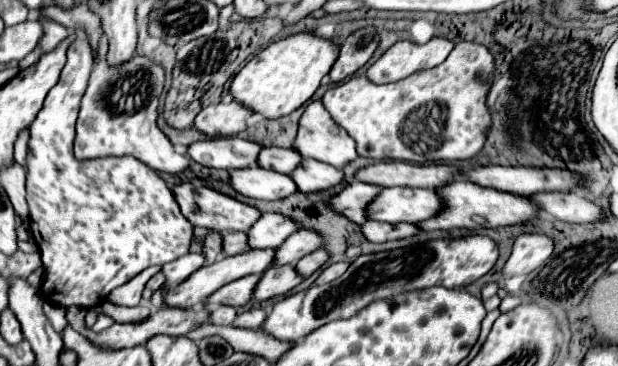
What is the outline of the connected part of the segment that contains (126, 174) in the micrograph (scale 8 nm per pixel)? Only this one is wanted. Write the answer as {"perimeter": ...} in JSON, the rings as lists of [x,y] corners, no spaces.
{"perimeter":[[[82,32],[68,50],[68,62],[62,70],[58,84],[48,92],[44,108],[38,112],[30,126],[28,142],[28,166],[26,166],[26,200],[30,206],[30,230],[40,248],[46,276],[42,280],[42,296],[62,308],[80,306],[92,308],[118,286],[126,284],[138,272],[148,266],[162,266],[172,262],[190,250],[192,224],[184,220],[166,182],[144,168],[130,156],[124,158],[98,158],[76,160],[74,158],[74,124],[78,118],[80,100],[86,92],[92,72],[92,50]]]}

